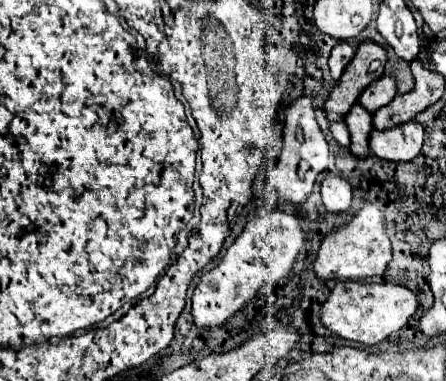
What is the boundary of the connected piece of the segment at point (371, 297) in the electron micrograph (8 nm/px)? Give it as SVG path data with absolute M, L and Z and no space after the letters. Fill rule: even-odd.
M340 281L332 289L328 301L322 305L320 321L336 337L356 341L366 347L374 347L380 341L388 339L392 333L398 333L408 319L416 313L418 299L416 295L392 283L352 283Z

